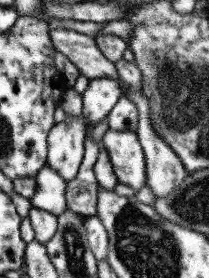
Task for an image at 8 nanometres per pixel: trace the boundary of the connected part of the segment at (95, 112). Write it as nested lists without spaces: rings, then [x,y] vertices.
[[[94,78],[88,81],[81,94],[81,116],[94,127],[106,118],[112,106],[122,95],[122,90],[112,78]]]

